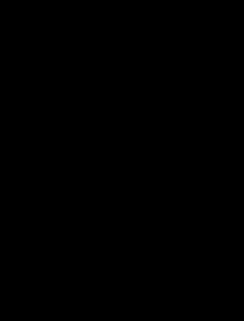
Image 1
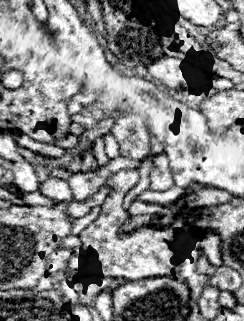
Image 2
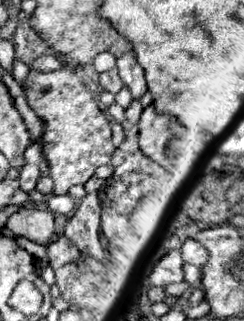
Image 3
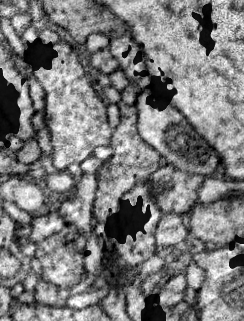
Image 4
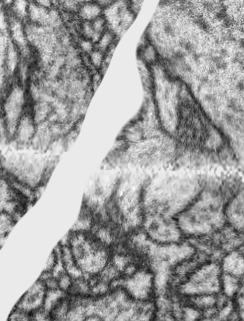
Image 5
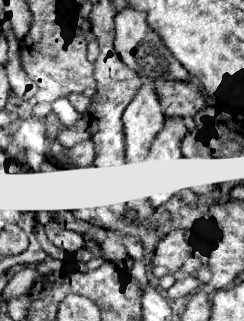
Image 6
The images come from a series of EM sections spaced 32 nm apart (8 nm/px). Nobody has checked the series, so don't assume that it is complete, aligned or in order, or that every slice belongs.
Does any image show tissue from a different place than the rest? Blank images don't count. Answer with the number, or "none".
2

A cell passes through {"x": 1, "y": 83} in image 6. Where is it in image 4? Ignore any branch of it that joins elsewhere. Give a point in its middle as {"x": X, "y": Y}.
{"x": 2, "y": 162}

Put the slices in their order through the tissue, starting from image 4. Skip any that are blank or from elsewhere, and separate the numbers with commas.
4, 3, 5, 6

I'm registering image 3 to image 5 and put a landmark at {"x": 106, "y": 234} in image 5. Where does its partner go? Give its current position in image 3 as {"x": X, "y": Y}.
{"x": 100, "y": 268}

